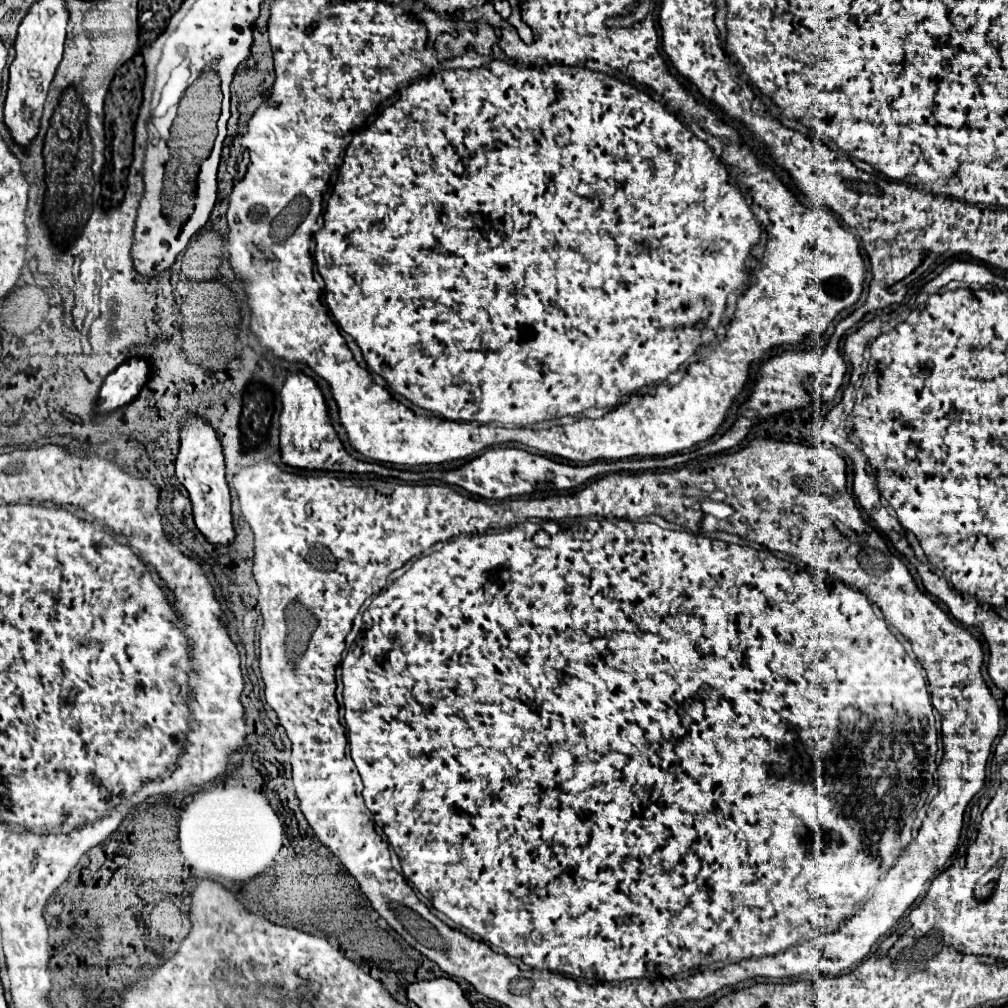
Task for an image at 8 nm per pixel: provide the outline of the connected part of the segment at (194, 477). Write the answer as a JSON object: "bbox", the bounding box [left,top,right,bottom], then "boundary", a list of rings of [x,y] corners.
{"bbox":[176,416,236,546],"boundary":[[[188,416],[180,420],[180,452],[176,460],[176,476],[184,484],[192,500],[192,516],[198,530],[214,546],[230,546],[236,538],[230,512],[230,490],[224,476],[224,456],[216,432],[200,418]]]}

